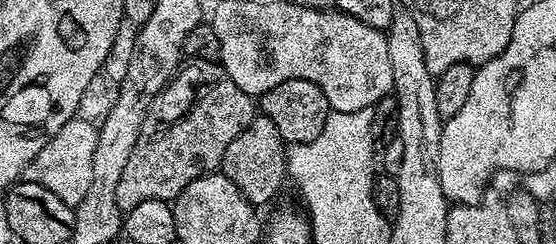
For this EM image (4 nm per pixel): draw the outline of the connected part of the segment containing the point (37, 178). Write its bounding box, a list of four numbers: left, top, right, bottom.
[23,117,97,208]

